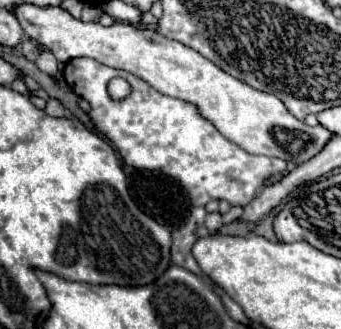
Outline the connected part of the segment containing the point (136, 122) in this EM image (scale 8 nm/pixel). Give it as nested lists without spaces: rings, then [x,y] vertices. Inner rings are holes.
[[[73,58],[65,64],[63,78],[75,94],[91,104],[91,120],[117,146],[127,166],[137,170],[159,170],[179,180],[191,196],[193,206],[205,206],[209,200],[227,200],[229,204],[245,206],[255,198],[269,176],[287,168],[281,158],[245,152],[235,142],[223,138],[193,104],[165,96],[125,70],[109,68],[91,58]],[[113,76],[123,76],[131,84],[131,96],[121,102],[111,100],[107,94],[107,82]]]

